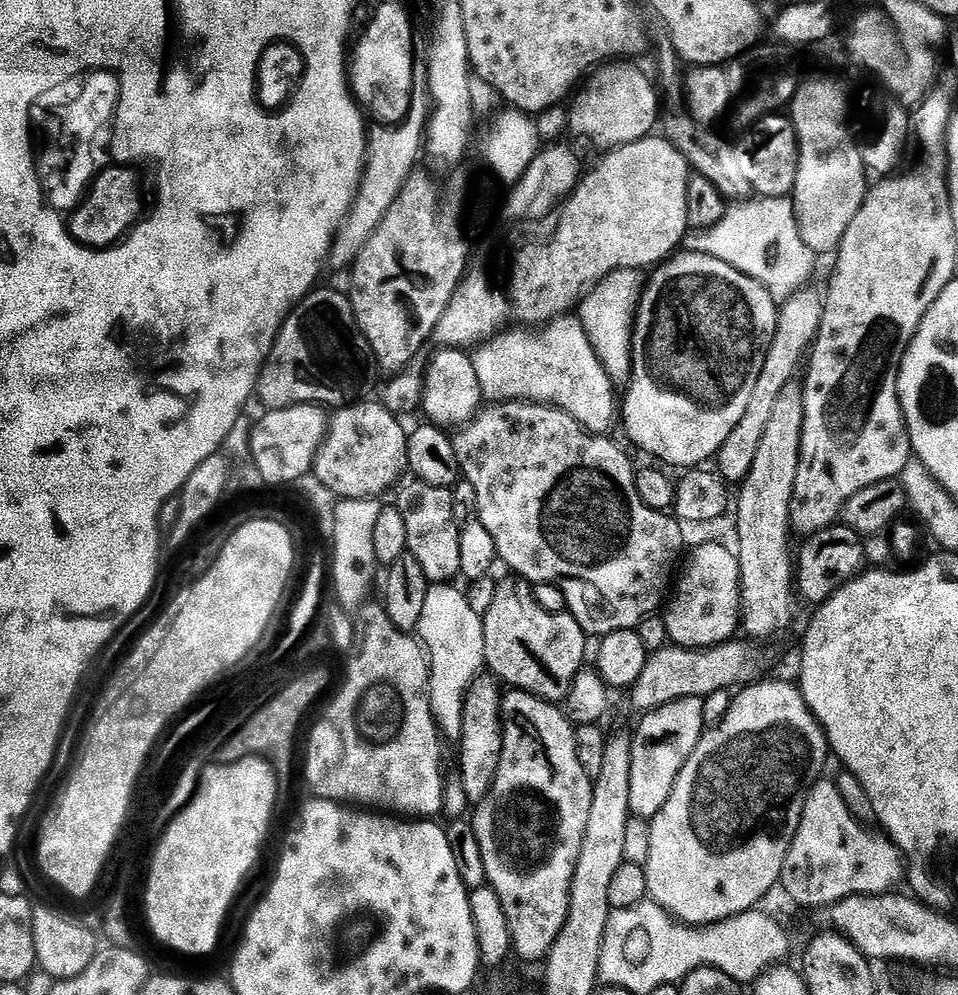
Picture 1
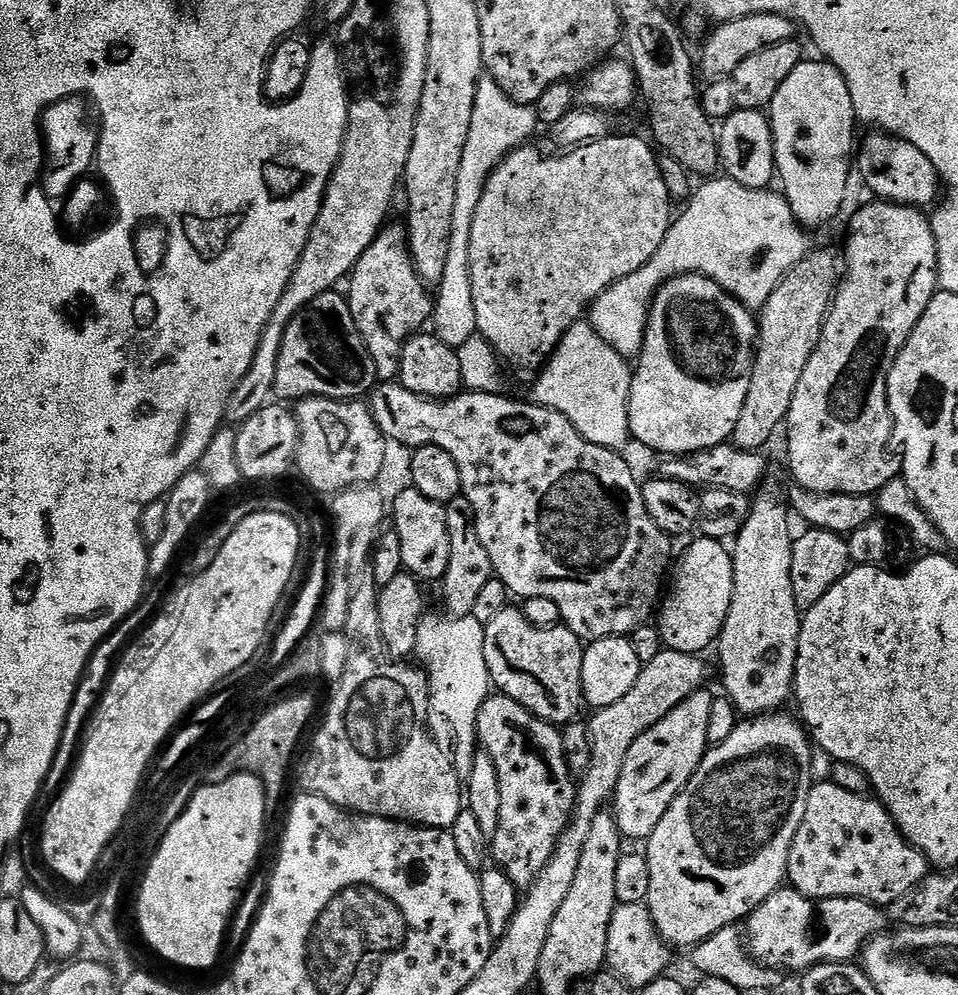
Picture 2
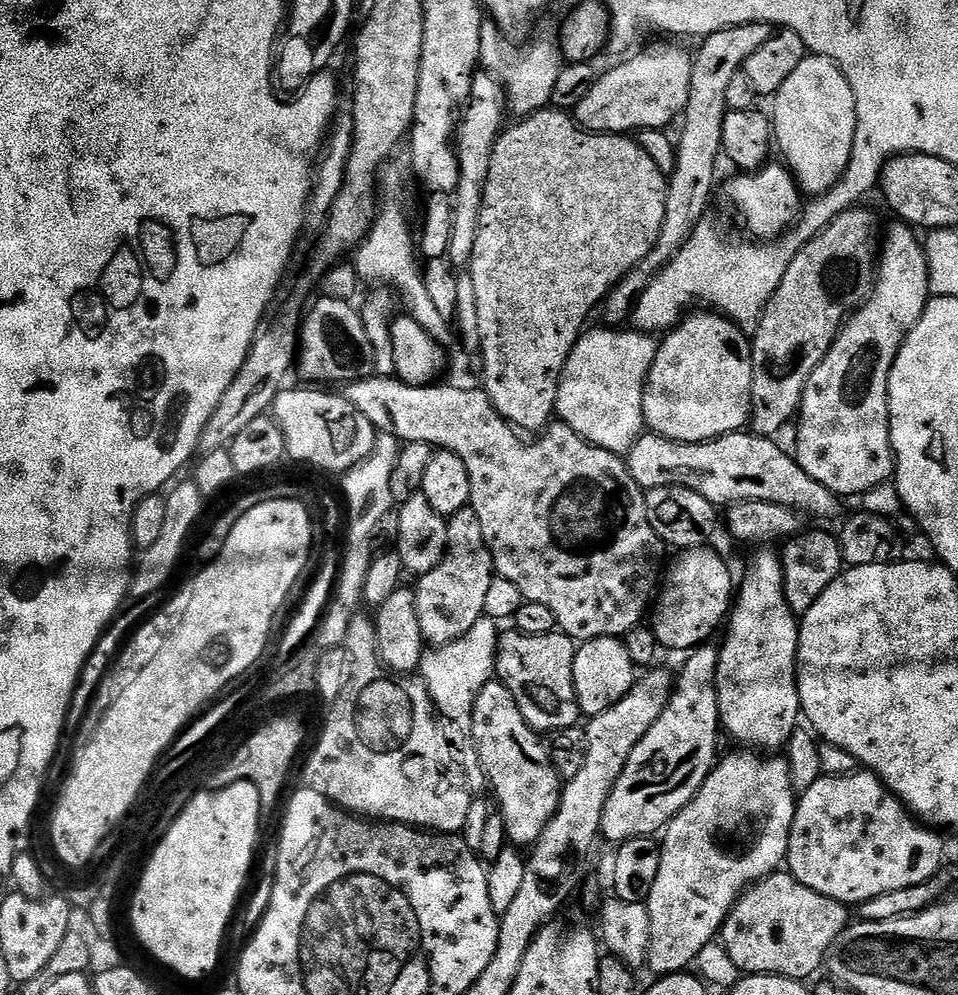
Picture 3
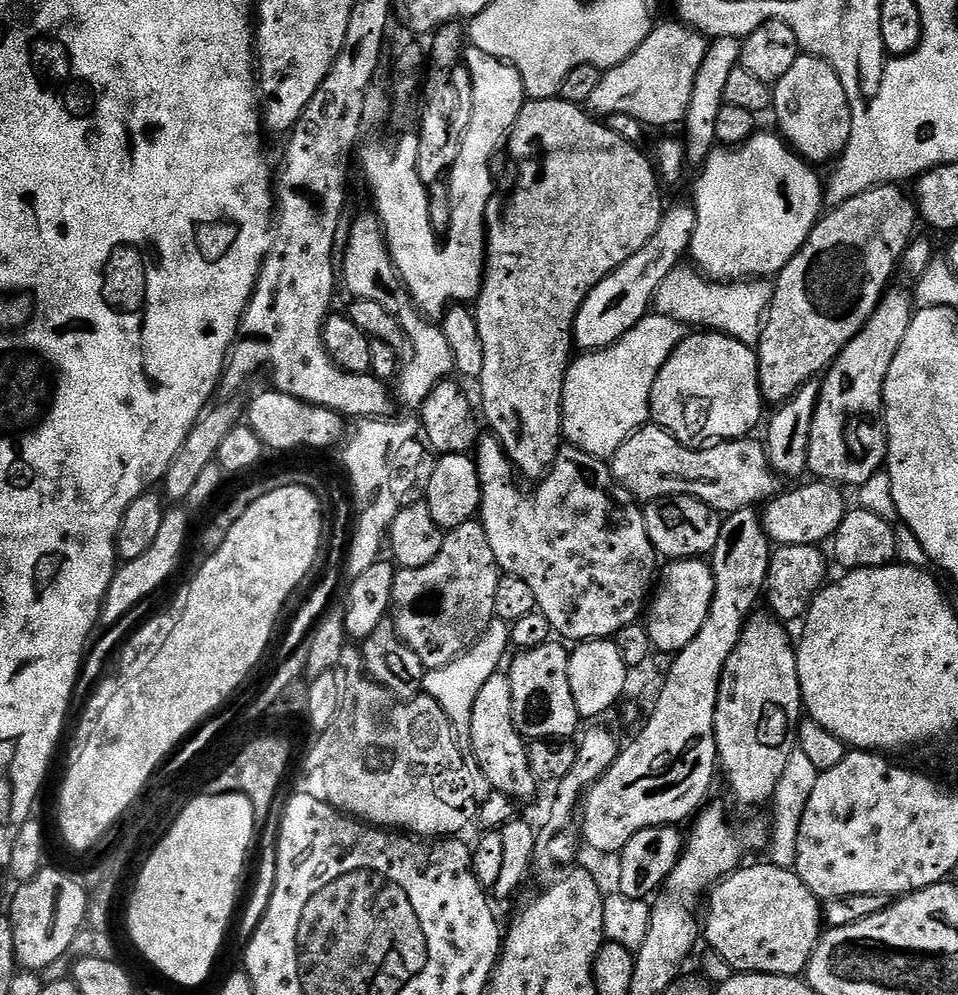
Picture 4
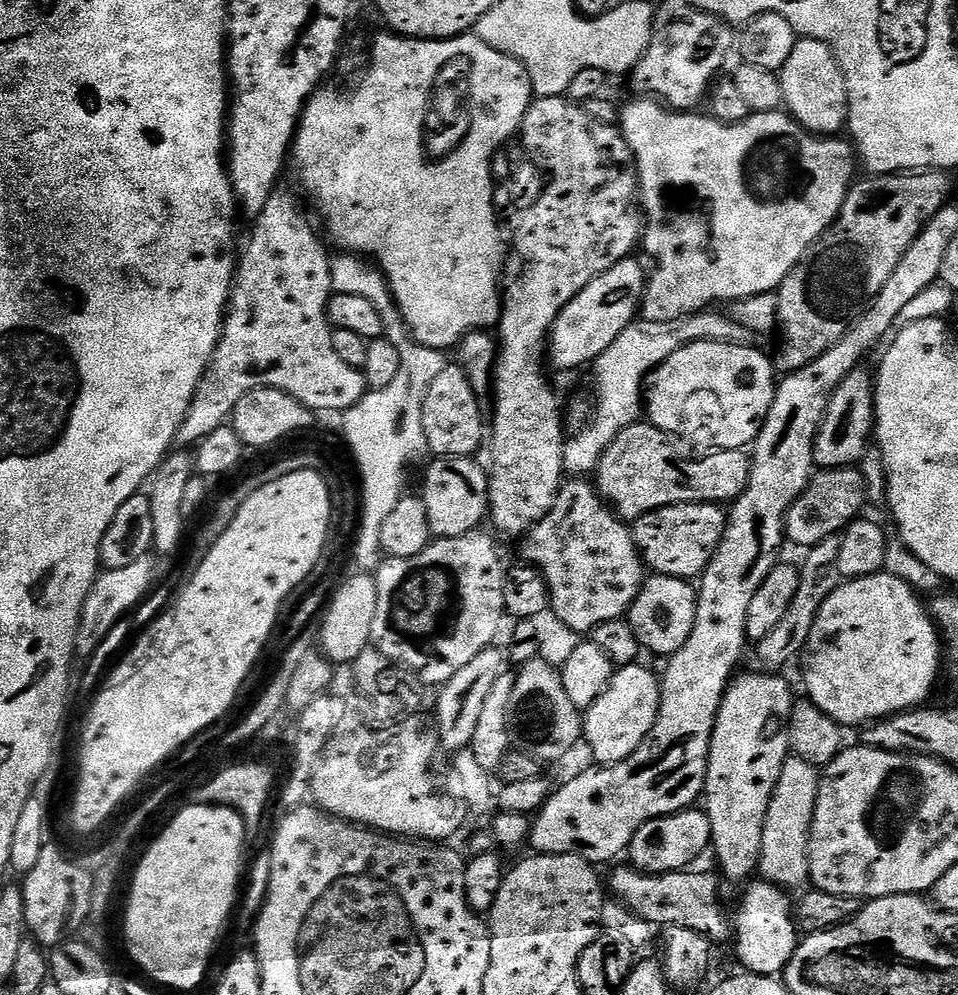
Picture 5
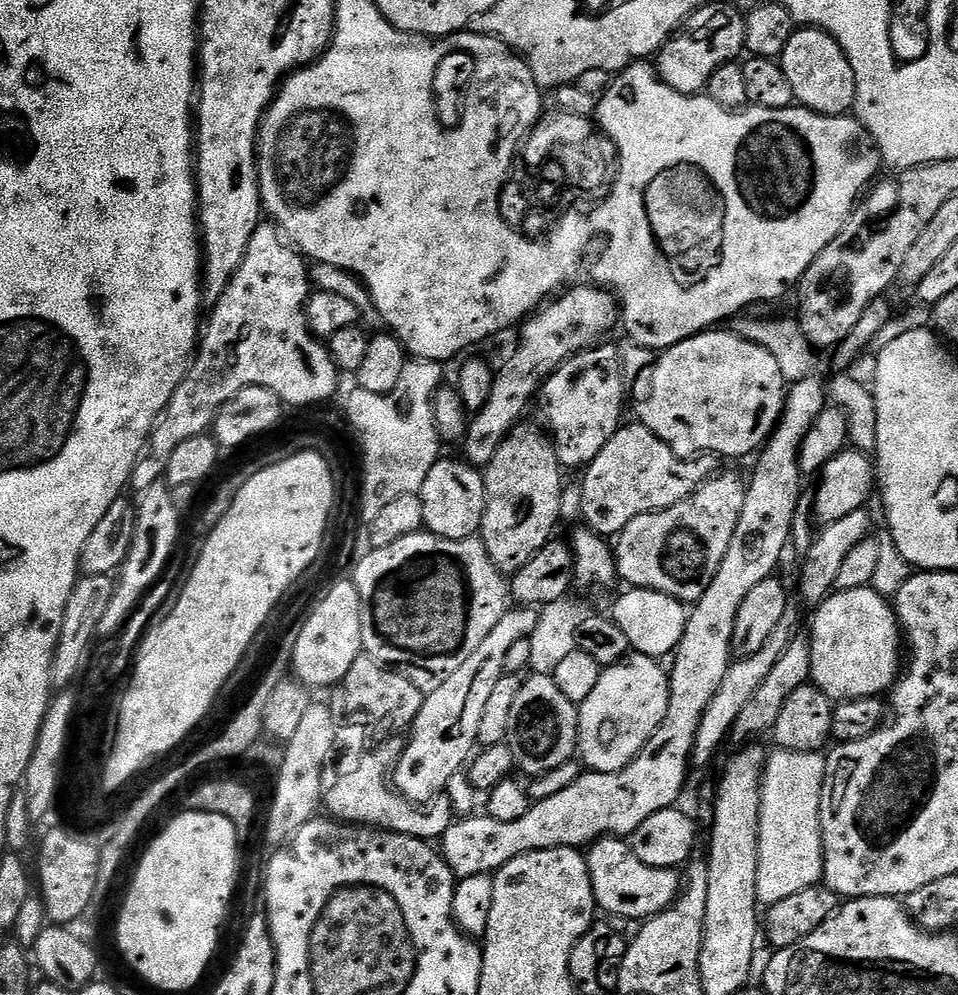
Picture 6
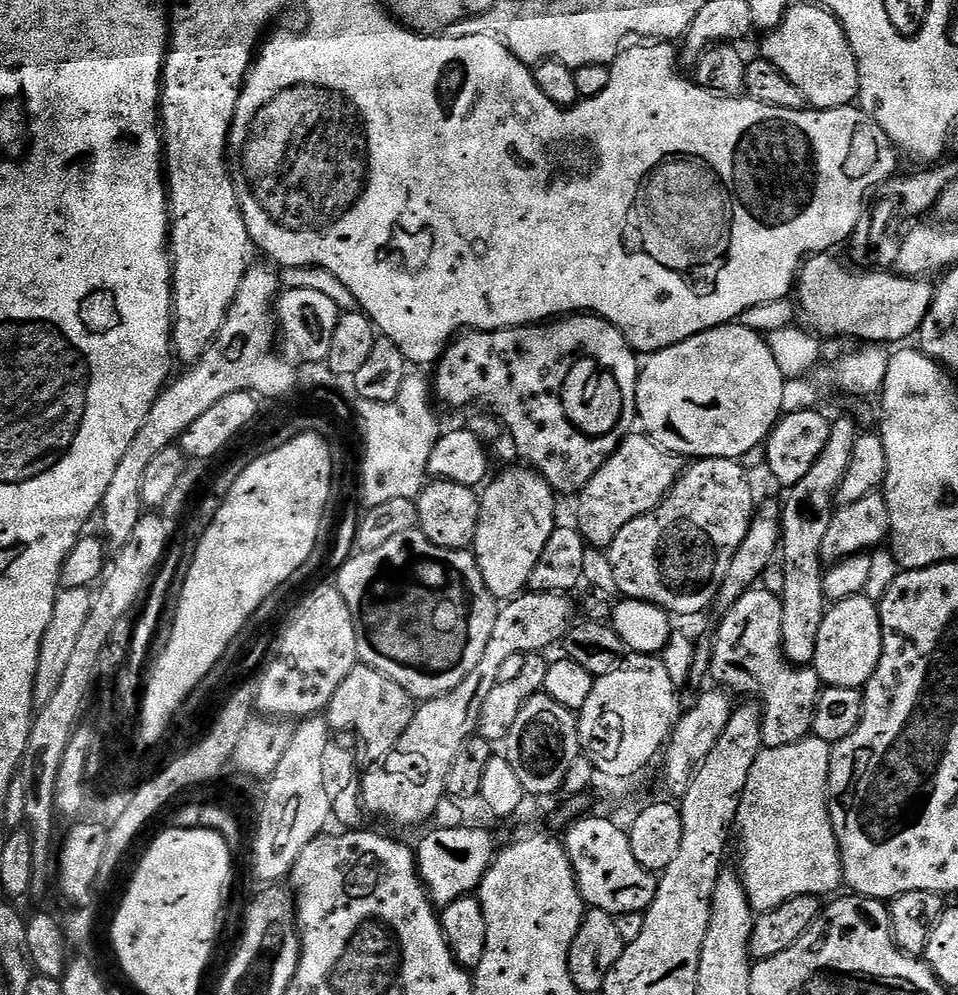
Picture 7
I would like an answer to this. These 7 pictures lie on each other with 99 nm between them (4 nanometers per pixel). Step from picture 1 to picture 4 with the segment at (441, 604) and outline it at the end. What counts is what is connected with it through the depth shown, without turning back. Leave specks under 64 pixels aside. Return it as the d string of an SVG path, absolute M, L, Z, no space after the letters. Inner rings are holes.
M495 618L492 620L483 638L474 647L469 648L462 656L448 663L446 667L429 669L423 680L423 693L434 698L447 714L452 724L453 733L461 751L471 749L470 738L471 715L473 714L474 698L478 691L486 684L487 679L501 669L500 665L506 652L511 647L511 627L504 620Z

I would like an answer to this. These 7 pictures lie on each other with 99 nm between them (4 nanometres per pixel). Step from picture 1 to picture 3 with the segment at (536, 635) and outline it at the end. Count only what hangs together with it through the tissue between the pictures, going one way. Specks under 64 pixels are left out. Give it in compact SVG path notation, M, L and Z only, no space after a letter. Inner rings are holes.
M509 630L499 637L496 648L495 679L504 684L506 690L510 690L510 694L514 694L522 718L526 718L526 722L538 734L551 734L561 732L563 728L575 728L579 721L576 719L581 719L582 713L574 690L574 658L577 647L577 641L565 636L559 630L541 636Z

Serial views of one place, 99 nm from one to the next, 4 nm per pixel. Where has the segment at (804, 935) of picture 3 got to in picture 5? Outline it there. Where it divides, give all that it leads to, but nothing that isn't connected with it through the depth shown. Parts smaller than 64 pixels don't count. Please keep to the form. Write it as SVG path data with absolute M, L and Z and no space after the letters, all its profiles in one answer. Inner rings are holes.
M625 866L613 874L610 892L632 911L633 917L646 921L650 926L664 924L674 928L689 928L708 937L709 941L724 940L728 936L728 916L720 905L721 877L715 871L692 871L696 870L663 872L660 876L653 876ZM763 878L757 881L757 884L747 885L749 888L736 912L736 956L740 959L741 969L759 976L779 977L796 953L798 943L794 900L779 884L770 884Z

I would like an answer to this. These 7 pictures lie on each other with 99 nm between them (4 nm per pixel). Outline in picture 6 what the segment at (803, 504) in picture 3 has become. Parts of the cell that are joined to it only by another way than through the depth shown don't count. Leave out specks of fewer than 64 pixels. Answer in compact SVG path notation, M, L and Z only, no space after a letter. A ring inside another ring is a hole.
M625 423L614 438L602 446L598 458L583 469L584 485L580 488L580 512L591 531L605 538L615 538L634 518L661 512L692 495L700 485L717 475L717 457L701 454L685 458L674 454L645 424Z

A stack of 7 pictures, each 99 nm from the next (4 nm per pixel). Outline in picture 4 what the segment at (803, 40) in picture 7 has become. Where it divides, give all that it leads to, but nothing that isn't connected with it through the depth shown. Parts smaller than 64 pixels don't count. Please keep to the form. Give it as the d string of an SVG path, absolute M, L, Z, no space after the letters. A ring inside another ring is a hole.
M802 54L794 67L773 87L773 109L780 130L788 130L784 138L798 138L799 152L814 164L837 159L848 145L853 132L853 116L849 98L837 72L818 56Z

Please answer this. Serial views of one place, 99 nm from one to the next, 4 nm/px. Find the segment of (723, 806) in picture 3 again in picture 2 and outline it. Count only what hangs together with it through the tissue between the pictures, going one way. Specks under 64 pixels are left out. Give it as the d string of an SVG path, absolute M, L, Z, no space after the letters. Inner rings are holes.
M777 710L762 716L741 719L739 721L741 724L721 744L713 743L704 753L698 770L692 775L684 791L678 798L674 798L670 810L662 814L662 822L658 822L658 826L648 837L646 855L650 866L650 890L646 907L665 944L669 946L677 944L678 947L688 950L695 949L696 945L701 944L706 938L718 934L718 930L747 921L748 915L758 906L762 906L762 902L766 902L766 898L770 898L770 894L774 894L785 883L790 846L794 842L794 834L798 834L798 826L802 826L802 818L806 814L806 798L810 798L810 790L814 783L812 778L814 745L803 723L795 715L787 716L786 713L787 711Z

